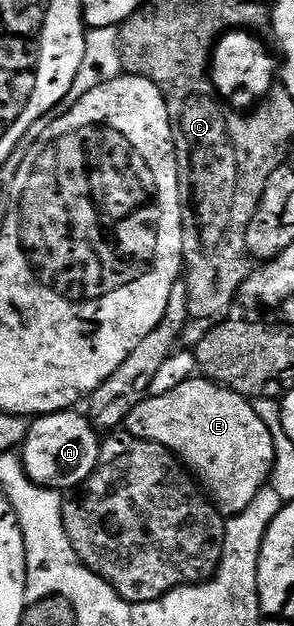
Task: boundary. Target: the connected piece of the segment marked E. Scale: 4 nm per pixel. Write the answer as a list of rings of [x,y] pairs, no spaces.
[[[192,376],[173,392],[151,394],[123,421],[122,429],[141,440],[149,440],[153,444],[161,444],[171,451],[184,467],[197,479],[198,485],[209,495],[220,514],[230,516],[240,514],[253,502],[259,490],[268,485],[271,469],[275,463],[273,436],[269,436],[269,428],[265,428],[265,420],[257,416],[254,405],[242,398],[235,388],[220,386],[210,378]]]

